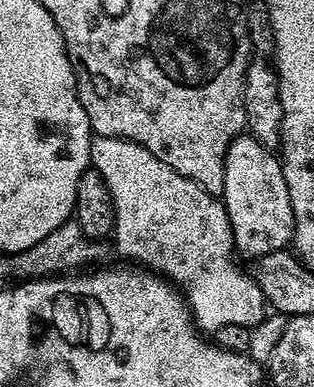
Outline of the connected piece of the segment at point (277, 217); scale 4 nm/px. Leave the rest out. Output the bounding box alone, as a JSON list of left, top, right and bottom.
[223,134,293,262]

